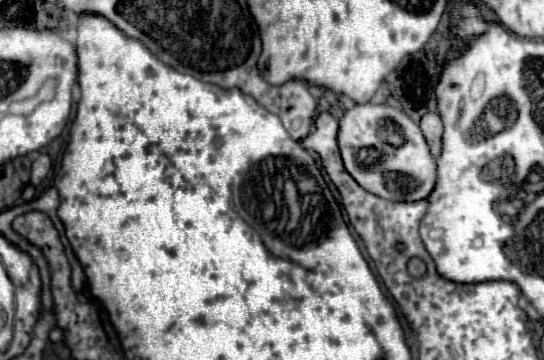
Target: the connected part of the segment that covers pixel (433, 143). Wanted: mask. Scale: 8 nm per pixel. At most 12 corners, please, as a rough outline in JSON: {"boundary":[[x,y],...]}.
{"boundary":[[426,113],[420,129],[438,157],[442,149],[442,119]]}

